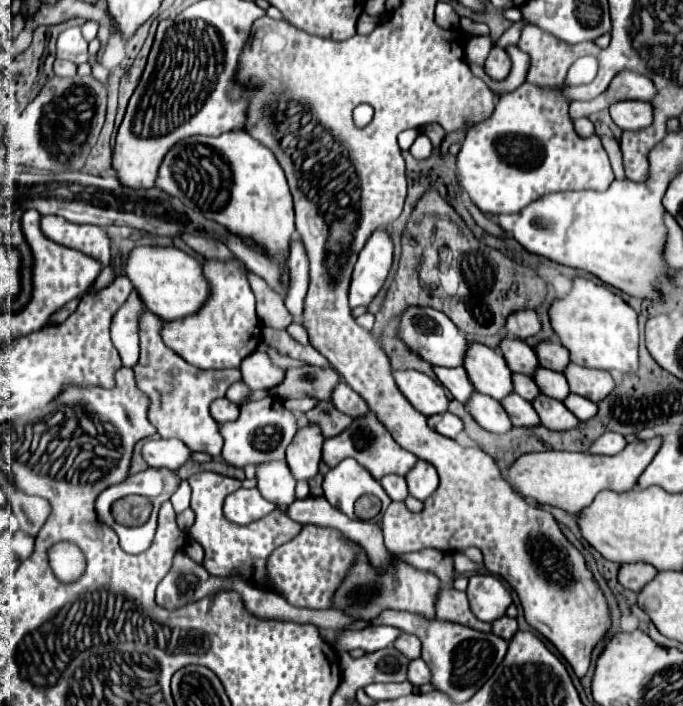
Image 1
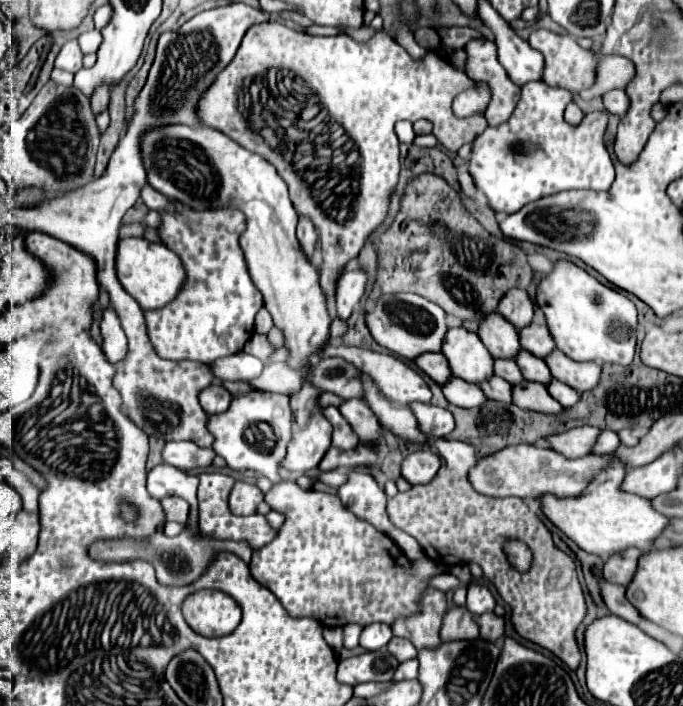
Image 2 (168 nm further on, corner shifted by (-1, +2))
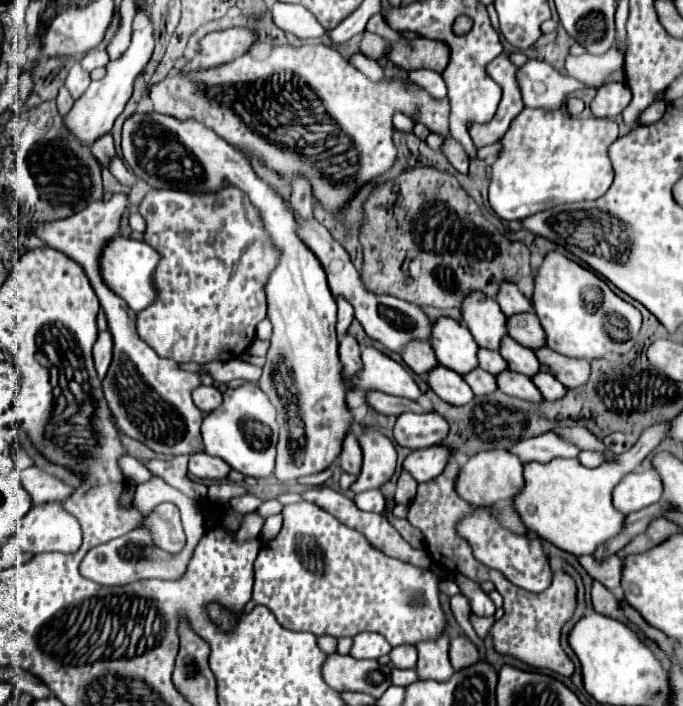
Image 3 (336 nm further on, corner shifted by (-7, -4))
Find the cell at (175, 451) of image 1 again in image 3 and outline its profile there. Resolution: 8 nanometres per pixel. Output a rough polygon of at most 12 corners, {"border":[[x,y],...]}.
{"border":[[204,453],[190,455],[198,479],[226,479],[232,467]]}

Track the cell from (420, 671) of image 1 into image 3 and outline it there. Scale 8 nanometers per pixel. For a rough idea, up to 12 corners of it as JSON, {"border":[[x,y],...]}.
{"border":[[392,667],[392,683],[408,687],[414,683],[414,669],[396,669]]}

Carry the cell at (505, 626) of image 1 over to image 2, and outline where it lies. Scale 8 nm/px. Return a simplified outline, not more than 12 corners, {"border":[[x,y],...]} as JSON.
{"border":[[488,613],[476,617],[480,637],[504,637],[504,619]]}

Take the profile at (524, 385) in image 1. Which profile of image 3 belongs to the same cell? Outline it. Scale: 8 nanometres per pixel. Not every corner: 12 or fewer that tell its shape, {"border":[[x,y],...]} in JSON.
{"border":[[478,349],[478,363],[496,375],[508,365],[498,351]]}

